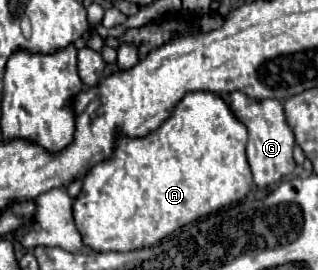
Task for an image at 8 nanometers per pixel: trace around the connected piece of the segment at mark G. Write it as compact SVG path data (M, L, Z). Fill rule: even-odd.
M232 92L224 96L224 100L230 106L232 114L248 128L248 136L250 136L248 138L248 164L254 174L254 184L258 188L266 188L278 182L282 176L290 174L294 170L294 160L292 160L294 130L290 130L290 124L286 122L282 102L276 98L256 100L242 92Z

